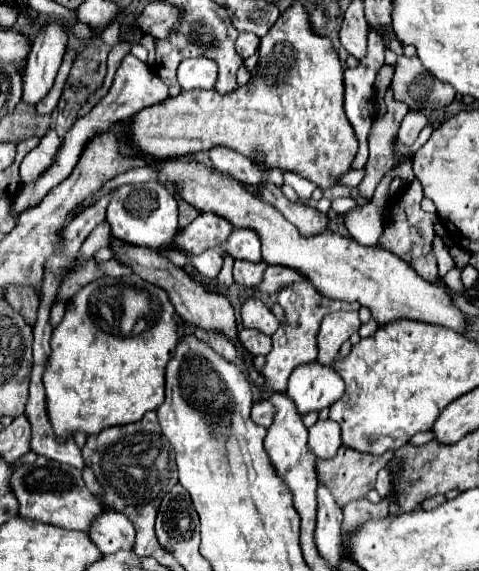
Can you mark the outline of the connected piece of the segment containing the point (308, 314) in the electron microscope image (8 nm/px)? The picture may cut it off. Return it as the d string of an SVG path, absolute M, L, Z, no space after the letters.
M307 280L305 282L293 282L289 286L285 286L279 294L277 294L277 304L283 308L285 312L285 322L279 326L279 330L271 336L273 340L273 350L267 354L267 362L261 370L263 378L265 378L265 392L261 392L261 400L267 400L271 394L275 392L285 392L285 386L287 386L287 380L289 380L289 374L301 366L301 364L309 364L309 362L315 362L317 358L317 330L319 330L319 324L323 320L325 314L333 312L333 310L357 310L357 304L341 304L335 302L335 300L329 300L325 296L321 296L313 284L309 284Z

